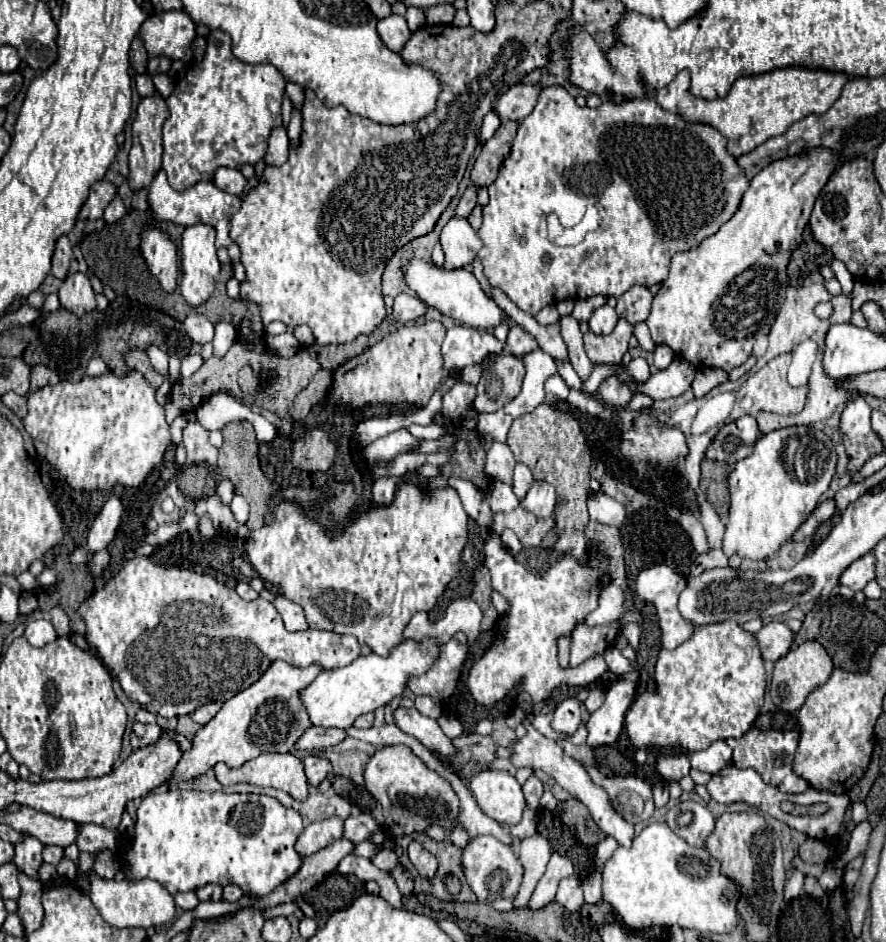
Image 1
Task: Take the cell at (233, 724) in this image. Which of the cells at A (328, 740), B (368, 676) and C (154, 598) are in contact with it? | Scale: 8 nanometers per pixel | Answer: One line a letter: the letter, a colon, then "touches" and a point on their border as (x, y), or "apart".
A: touches (301, 736)
B: touches (302, 701)
C: touches (265, 672)

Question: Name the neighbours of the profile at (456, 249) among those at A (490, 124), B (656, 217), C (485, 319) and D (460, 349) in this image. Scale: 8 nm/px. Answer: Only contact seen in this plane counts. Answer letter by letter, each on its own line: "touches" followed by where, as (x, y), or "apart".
A: apart
B: touches (480, 242)
C: touches (452, 269)
D: apart

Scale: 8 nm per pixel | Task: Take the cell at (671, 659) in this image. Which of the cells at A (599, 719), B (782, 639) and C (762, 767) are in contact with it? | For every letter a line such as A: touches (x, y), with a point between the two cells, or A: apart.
A: touches (626, 713)
B: touches (759, 647)
C: touches (739, 736)

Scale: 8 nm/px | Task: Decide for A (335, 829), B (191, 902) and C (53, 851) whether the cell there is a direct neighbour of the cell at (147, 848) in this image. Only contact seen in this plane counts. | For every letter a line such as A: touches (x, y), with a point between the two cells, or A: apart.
A: touches (296, 841)
B: touches (183, 891)
C: apart

